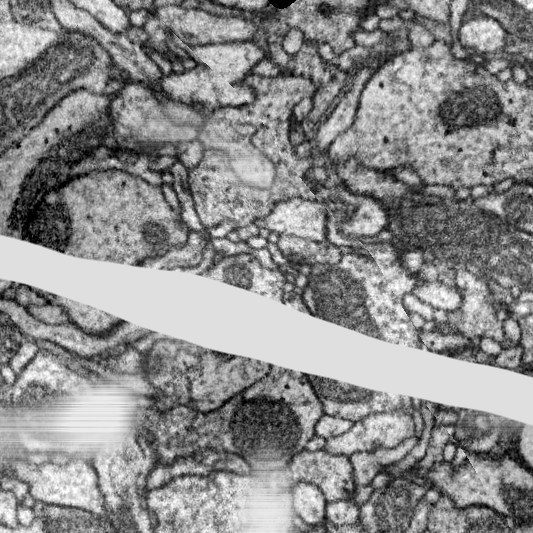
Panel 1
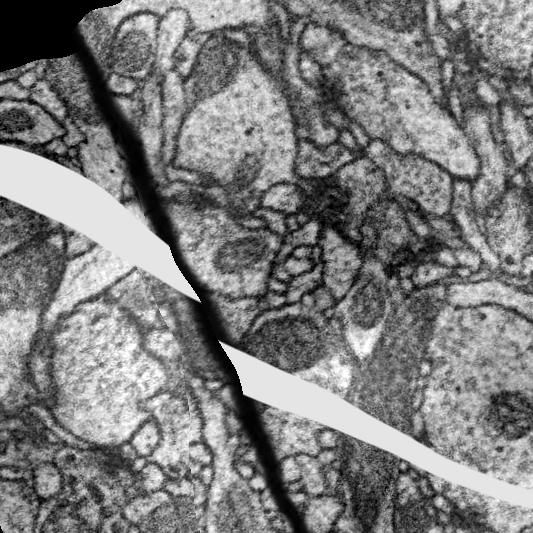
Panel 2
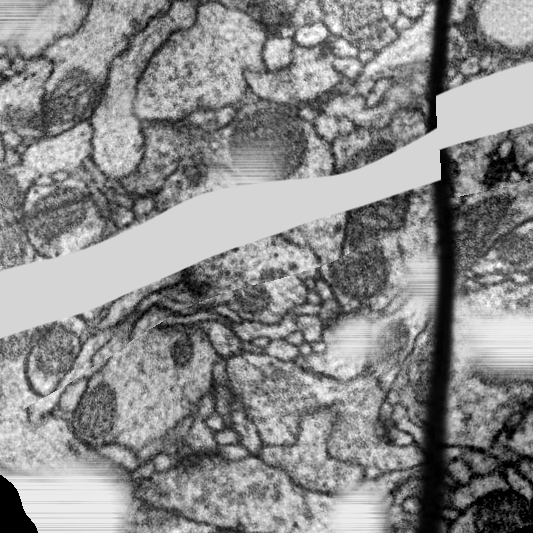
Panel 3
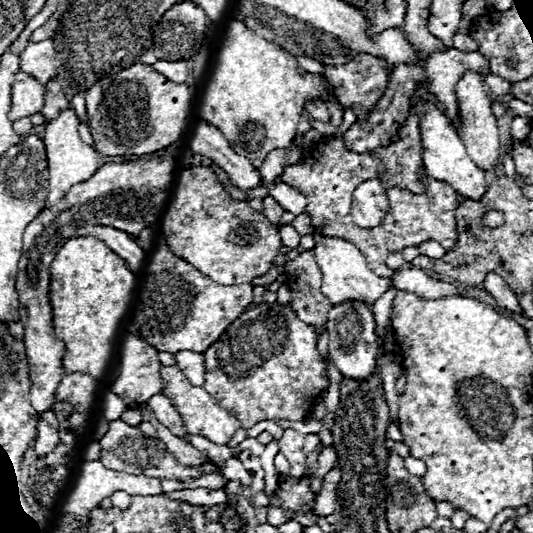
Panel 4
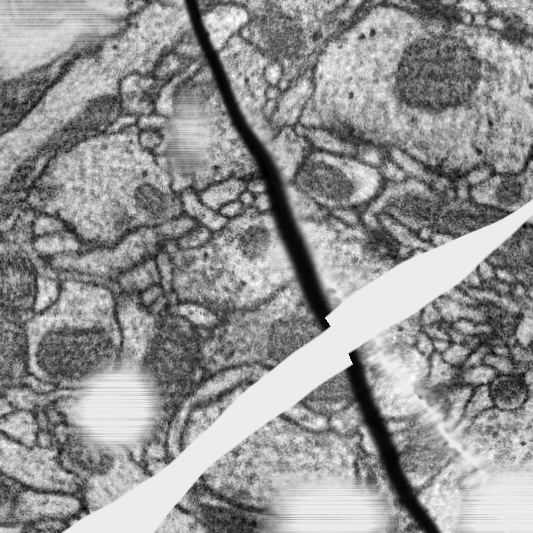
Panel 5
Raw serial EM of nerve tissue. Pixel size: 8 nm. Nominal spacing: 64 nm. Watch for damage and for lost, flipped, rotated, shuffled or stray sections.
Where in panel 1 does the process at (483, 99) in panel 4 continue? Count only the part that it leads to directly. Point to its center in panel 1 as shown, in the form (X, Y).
(190, 28)

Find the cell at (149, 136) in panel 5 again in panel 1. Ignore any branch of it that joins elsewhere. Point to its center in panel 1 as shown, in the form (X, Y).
(162, 163)

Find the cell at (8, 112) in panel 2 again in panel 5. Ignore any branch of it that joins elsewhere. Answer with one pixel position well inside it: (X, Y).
(19, 425)

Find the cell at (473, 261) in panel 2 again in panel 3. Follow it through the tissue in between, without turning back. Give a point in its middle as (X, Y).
(275, 391)

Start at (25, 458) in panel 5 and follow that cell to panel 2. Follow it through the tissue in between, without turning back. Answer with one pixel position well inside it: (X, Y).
(3, 223)

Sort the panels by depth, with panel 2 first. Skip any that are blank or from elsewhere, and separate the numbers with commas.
2, 3, 1, 4, 5

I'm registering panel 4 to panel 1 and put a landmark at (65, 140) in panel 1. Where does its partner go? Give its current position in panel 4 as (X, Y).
(298, 22)

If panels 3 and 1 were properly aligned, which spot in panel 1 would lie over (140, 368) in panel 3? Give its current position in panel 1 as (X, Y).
(111, 248)

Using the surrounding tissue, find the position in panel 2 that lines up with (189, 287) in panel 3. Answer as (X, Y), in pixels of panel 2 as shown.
(190, 192)

